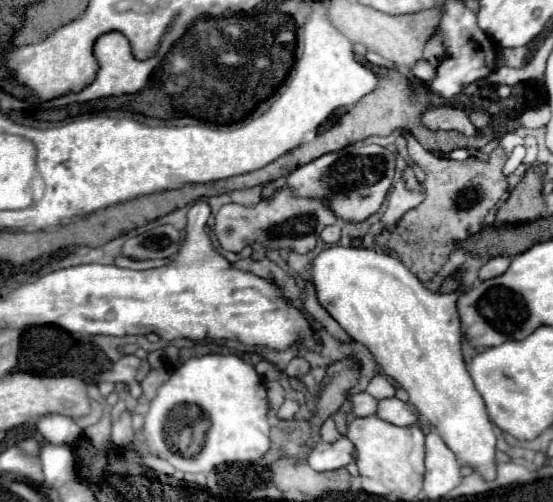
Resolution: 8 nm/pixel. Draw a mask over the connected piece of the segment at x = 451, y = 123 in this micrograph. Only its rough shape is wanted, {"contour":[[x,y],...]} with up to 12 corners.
{"contour":[[451,107],[431,109],[423,115],[433,129],[477,133],[467,115]]}

